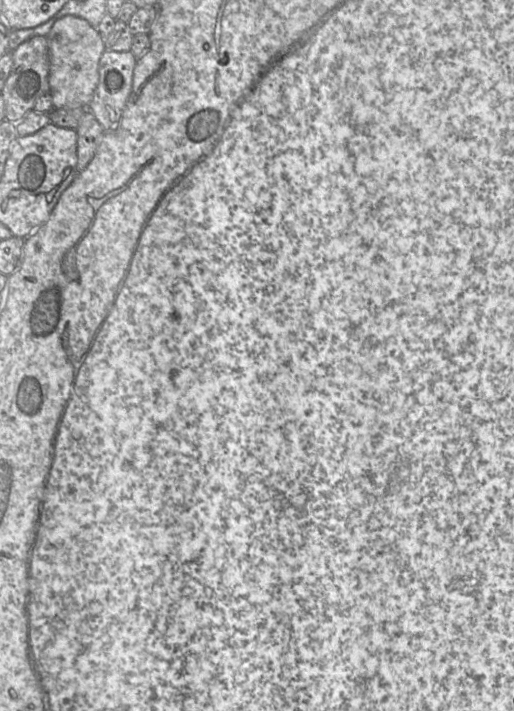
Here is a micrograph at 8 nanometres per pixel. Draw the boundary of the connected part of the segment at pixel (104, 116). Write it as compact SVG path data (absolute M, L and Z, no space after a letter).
M105 51L99 61L99 83L87 108L105 131L114 131L132 92L137 58L128 52Z

